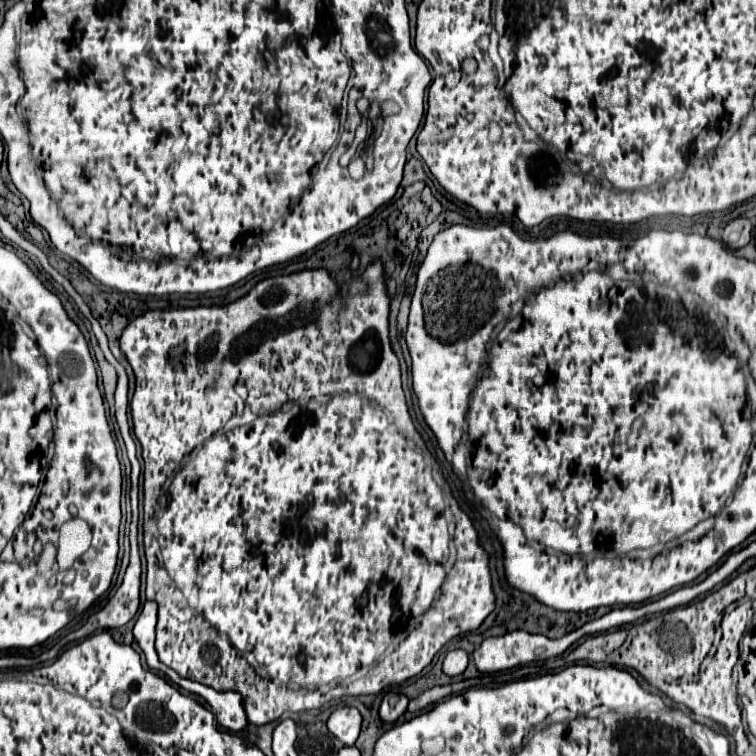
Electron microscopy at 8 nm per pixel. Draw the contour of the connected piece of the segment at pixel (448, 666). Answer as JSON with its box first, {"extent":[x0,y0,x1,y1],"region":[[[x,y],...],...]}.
{"extent":[442,649,470,675],"region":[[[454,649],[448,651],[442,669],[446,675],[460,675],[468,667],[468,663],[470,663],[470,653],[466,653],[464,649]]]}

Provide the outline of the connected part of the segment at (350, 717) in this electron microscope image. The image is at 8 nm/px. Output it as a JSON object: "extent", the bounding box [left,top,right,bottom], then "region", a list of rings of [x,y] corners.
{"extent":[328,707,362,745],"region":[[[340,707],[328,719],[328,729],[336,735],[344,745],[354,745],[360,735],[362,715],[356,707]]]}

